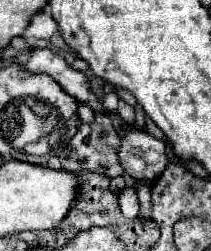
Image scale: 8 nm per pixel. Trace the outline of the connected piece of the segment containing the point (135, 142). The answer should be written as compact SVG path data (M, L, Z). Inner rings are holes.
M128 132L122 138L120 162L130 176L138 180L154 180L168 164L164 148L164 142L148 132Z

